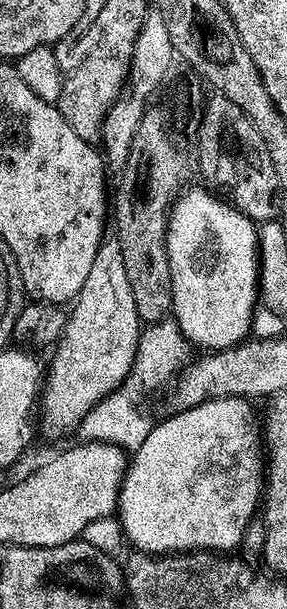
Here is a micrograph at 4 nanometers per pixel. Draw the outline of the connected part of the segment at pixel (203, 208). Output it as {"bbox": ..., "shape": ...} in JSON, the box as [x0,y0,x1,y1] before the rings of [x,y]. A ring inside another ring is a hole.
{"bbox":[166,188,260,351],"shape":[[[183,188],[170,209],[170,222],[166,232],[166,246],[171,265],[172,317],[178,326],[179,334],[191,346],[199,345],[202,351],[233,349],[251,336],[256,306],[259,304],[257,303],[258,297],[260,298],[258,229],[255,222],[251,221],[242,210],[234,208],[209,188],[190,188]]]}

